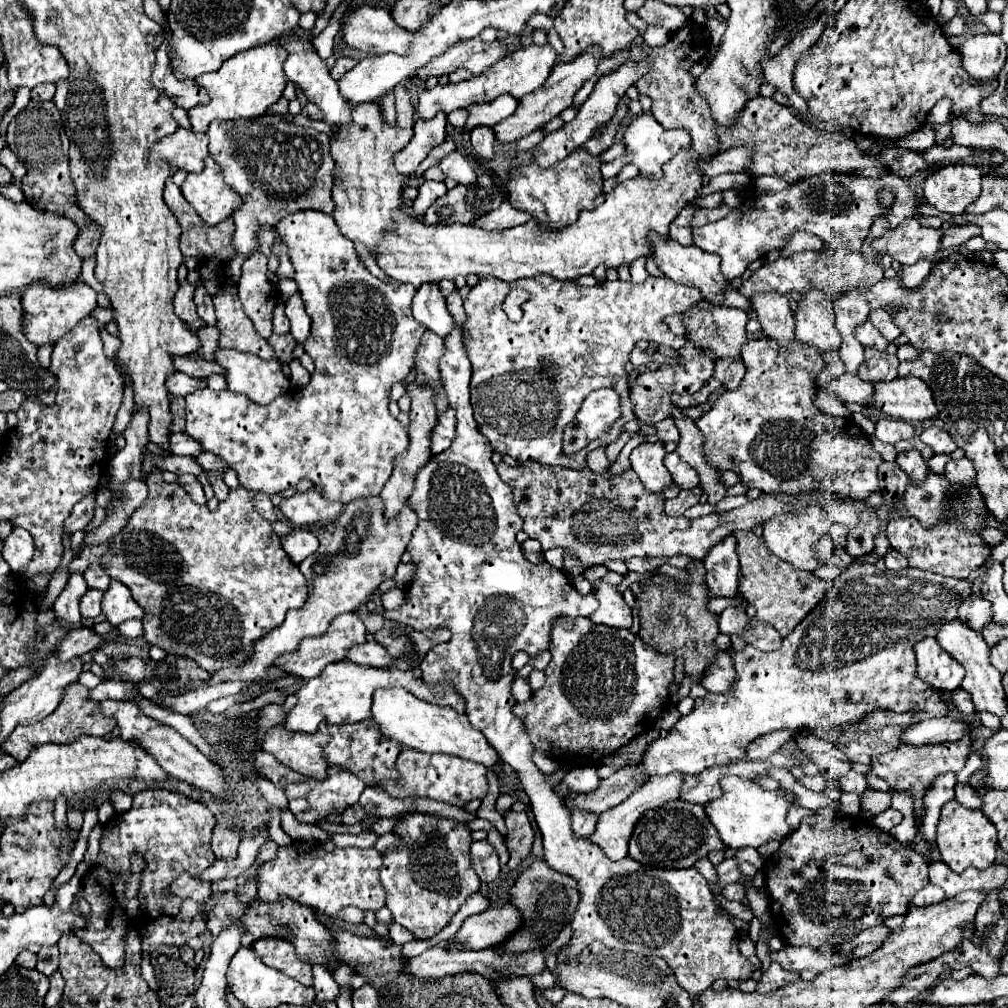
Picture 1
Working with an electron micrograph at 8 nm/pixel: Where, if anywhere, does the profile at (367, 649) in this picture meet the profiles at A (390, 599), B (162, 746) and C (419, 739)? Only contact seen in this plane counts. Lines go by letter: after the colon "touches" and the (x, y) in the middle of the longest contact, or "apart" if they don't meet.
A: apart
B: apart
C: apart

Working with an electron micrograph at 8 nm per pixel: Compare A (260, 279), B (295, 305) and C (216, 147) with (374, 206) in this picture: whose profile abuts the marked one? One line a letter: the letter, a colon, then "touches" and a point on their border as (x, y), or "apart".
A: apart
B: apart
C: touches (334, 175)

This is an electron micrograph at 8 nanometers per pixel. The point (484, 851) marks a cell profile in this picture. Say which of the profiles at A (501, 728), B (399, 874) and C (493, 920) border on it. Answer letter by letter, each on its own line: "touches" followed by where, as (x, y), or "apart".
A: apart
B: touches (471, 865)
C: apart

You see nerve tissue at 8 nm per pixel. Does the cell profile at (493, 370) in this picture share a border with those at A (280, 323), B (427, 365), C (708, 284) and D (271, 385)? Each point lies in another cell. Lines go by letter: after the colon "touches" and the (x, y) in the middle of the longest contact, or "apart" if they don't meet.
A: apart
B: apart
C: touches (684, 284)
D: apart

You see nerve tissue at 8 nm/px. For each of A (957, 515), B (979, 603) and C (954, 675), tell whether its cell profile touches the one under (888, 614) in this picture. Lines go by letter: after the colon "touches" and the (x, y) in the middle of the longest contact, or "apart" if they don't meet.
A: touches (937, 573)
B: touches (960, 604)
C: touches (914, 650)

